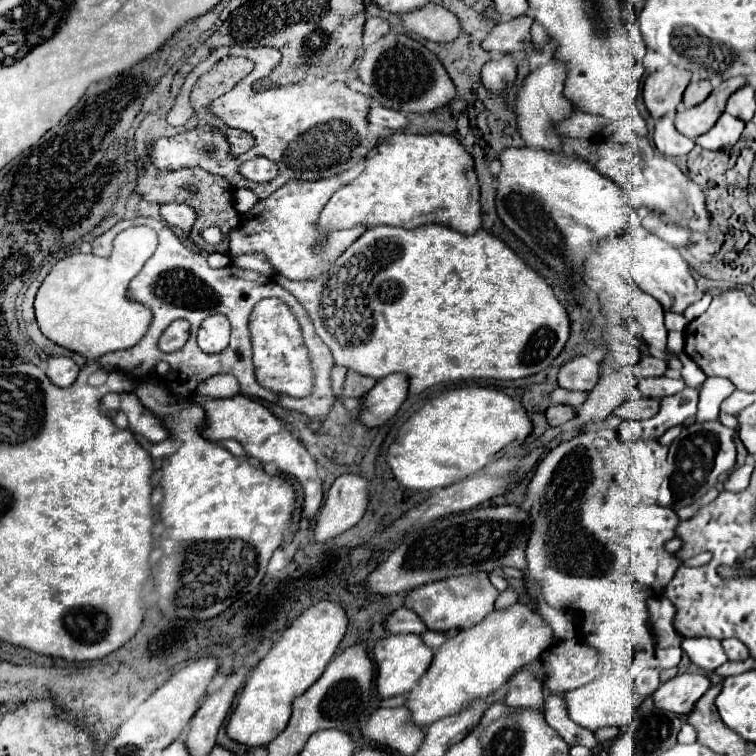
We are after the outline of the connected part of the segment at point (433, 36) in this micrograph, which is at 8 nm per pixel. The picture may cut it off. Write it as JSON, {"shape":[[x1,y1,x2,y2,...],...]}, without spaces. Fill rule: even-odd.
{"shape":[[433,2,425,4,425,8,419,8,417,12,401,14,401,22,409,32,431,42,451,42,461,32,455,14]]}

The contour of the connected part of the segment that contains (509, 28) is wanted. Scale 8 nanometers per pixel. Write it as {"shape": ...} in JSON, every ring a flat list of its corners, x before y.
{"shape":[[519,16,509,22,499,22,491,34,483,40,483,48,487,52,499,52,499,54,513,54,523,52,531,46,531,24,533,20,529,16]]}

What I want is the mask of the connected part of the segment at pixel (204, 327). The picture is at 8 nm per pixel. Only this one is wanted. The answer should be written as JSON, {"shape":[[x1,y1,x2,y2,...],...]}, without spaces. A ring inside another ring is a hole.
{"shape":[[213,314,205,318,197,332,199,348,227,348,229,330,231,326,229,326,229,320,225,320,225,316]]}

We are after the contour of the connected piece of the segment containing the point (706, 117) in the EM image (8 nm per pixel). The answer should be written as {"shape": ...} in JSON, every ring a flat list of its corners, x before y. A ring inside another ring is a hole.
{"shape":[[729,78,725,82,721,82,701,104,681,110,675,116,675,128,687,136,687,138,697,138,701,134,705,134,721,116,721,112,725,110,725,102,729,98,731,92,735,92,739,86,743,86,747,80,745,78]]}

